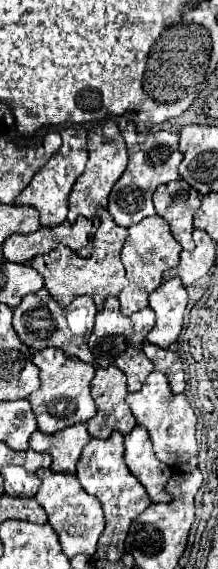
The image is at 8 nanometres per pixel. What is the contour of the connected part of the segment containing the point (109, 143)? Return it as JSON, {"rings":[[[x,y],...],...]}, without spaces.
{"rings":[[[102,120],[88,132],[88,152],[90,160],[86,164],[86,170],[76,178],[72,192],[68,196],[68,222],[74,222],[80,214],[86,214],[92,204],[104,206],[108,204],[108,194],[114,186],[114,182],[122,176],[128,162],[126,144],[122,140],[122,134],[118,130],[118,124],[114,120]]]}

